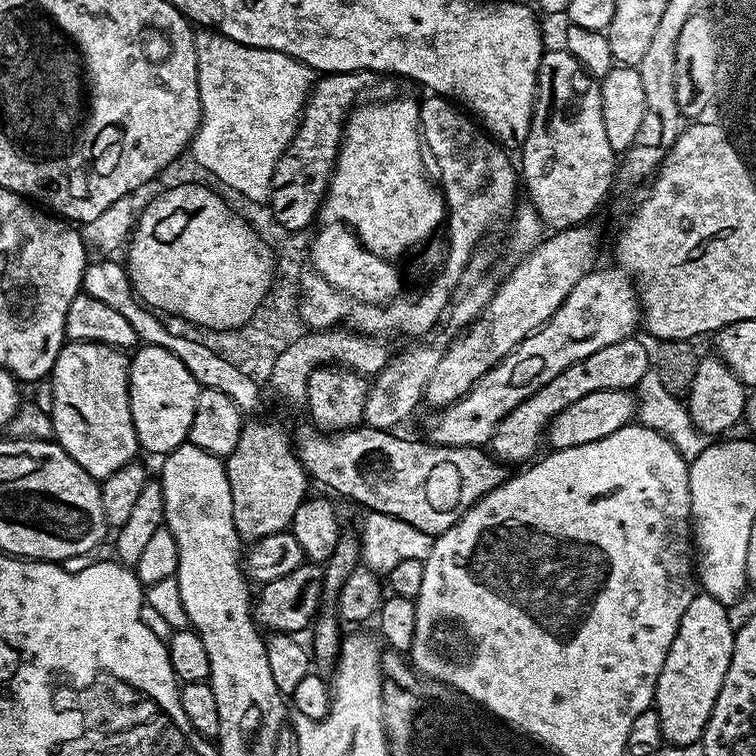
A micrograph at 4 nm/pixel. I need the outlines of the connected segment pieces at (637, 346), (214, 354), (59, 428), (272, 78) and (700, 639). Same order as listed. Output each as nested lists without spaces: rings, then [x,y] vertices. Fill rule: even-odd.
[[[636,339],[614,342],[614,346],[605,346],[603,350],[598,350],[598,354],[590,354],[590,358],[574,362],[570,370],[562,370],[562,374],[558,374],[554,382],[546,382],[546,386],[542,386],[538,394],[526,398],[524,404],[510,410],[510,414],[502,418],[490,441],[495,459],[505,465],[520,463],[523,465],[541,451],[540,440],[542,444],[549,422],[558,414],[562,414],[562,410],[566,410],[570,402],[578,402],[578,398],[586,398],[586,394],[594,394],[598,390],[635,389],[640,379],[650,370],[650,350],[648,354],[647,346]]]
[[[96,260],[93,264],[91,261],[84,270],[82,291],[90,294],[90,298],[98,298],[98,302],[106,302],[106,306],[118,310],[118,314],[123,314],[126,322],[134,326],[137,341],[162,346],[162,350],[170,350],[170,354],[174,354],[174,358],[178,358],[178,362],[182,362],[182,366],[186,366],[186,370],[194,374],[201,388],[222,390],[222,394],[229,396],[244,414],[252,414],[248,412],[259,406],[260,388],[256,385],[259,384],[257,377],[242,374],[242,370],[234,370],[234,365],[226,362],[226,358],[222,358],[219,351],[214,350],[213,345],[211,348],[200,340],[191,340],[188,336],[179,336],[178,333],[171,332],[160,321],[163,319],[136,295],[132,281],[128,278],[128,269],[121,261],[120,264],[116,260]]]
[[[74,340],[65,343],[64,347],[61,348],[50,373],[50,383],[52,386],[52,410],[50,415],[53,422],[55,443],[60,444],[62,450],[66,450],[66,454],[70,454],[70,458],[74,458],[74,462],[78,462],[78,466],[82,466],[82,470],[86,470],[86,474],[90,474],[97,482],[104,480],[110,474],[114,474],[114,470],[120,470],[122,466],[131,464],[137,459],[136,452],[138,453],[138,445],[136,443],[136,431],[134,430],[134,422],[130,414],[130,402],[128,401],[129,363],[129,357],[121,349],[111,348],[98,342],[78,342]]]
[[[200,30],[196,38],[196,69],[200,91],[200,128],[190,145],[190,156],[197,160],[216,180],[237,192],[245,200],[267,201],[272,189],[278,158],[294,138],[304,103],[312,91],[314,73],[307,64],[278,50],[251,48],[226,38],[218,30]]]
[[[697,594],[686,606],[678,634],[670,642],[662,674],[658,674],[654,707],[662,722],[662,734],[669,745],[700,744],[714,702],[724,685],[726,670],[732,657],[734,623],[728,617],[729,609],[718,598]]]

